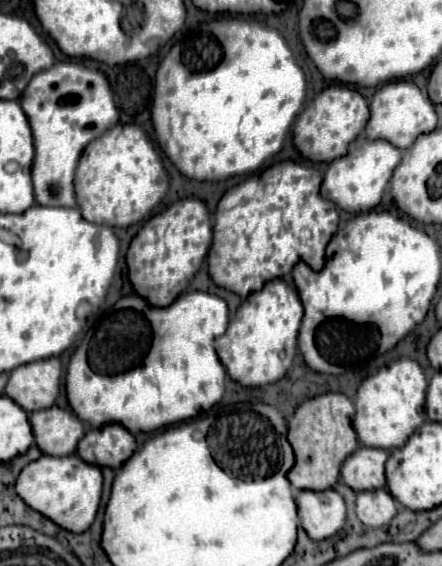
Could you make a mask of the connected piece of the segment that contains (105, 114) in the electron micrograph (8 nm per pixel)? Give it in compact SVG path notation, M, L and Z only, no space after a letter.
M74 59L58 61L30 79L30 85L20 97L20 105L30 121L36 147L32 165L36 203L76 207L74 169L82 149L119 122L119 111L110 88L104 73Z

